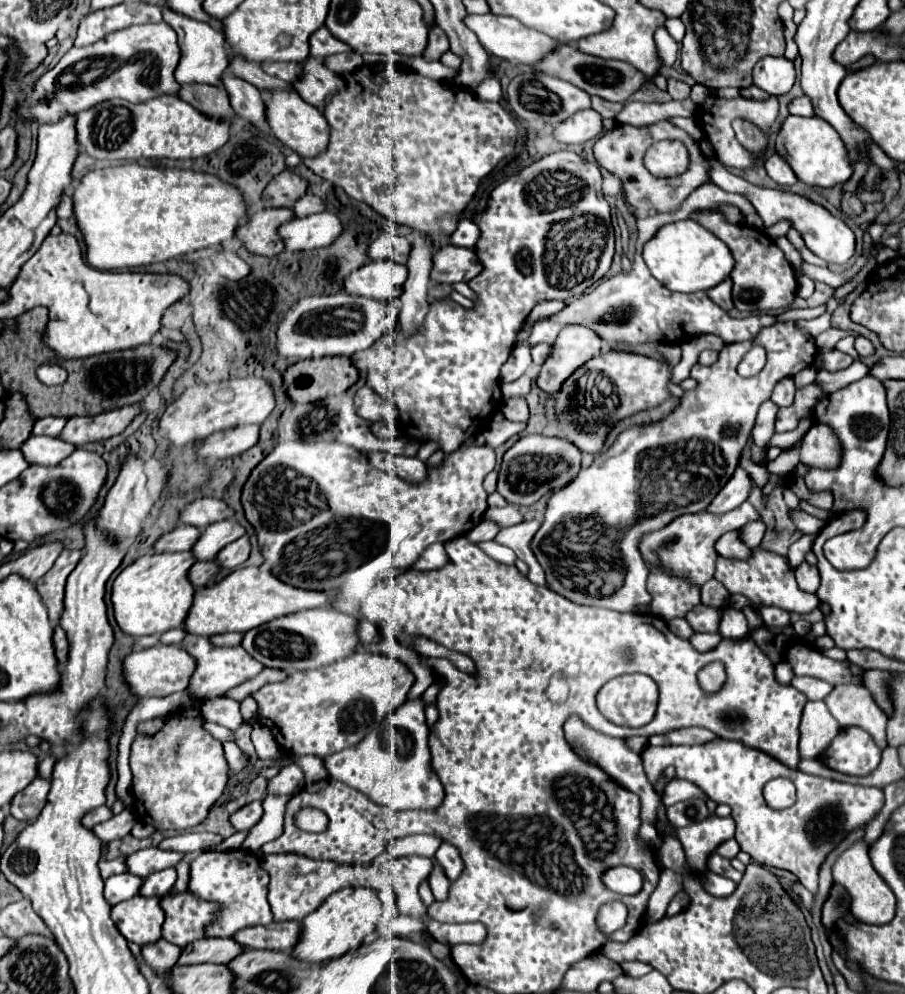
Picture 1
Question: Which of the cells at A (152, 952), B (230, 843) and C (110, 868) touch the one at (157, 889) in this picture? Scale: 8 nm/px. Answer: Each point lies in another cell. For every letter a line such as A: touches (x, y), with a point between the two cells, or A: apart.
A: apart
B: apart
C: apart

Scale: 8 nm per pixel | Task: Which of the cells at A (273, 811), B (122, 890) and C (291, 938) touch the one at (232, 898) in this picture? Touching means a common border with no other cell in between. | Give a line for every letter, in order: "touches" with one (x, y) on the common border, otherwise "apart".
A: touches (248, 851)
B: apart
C: touches (252, 926)

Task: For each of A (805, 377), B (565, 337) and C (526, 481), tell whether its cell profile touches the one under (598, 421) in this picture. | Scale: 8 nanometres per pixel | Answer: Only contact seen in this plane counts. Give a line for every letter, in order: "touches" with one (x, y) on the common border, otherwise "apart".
A: apart
B: touches (573, 373)
C: touches (573, 444)

